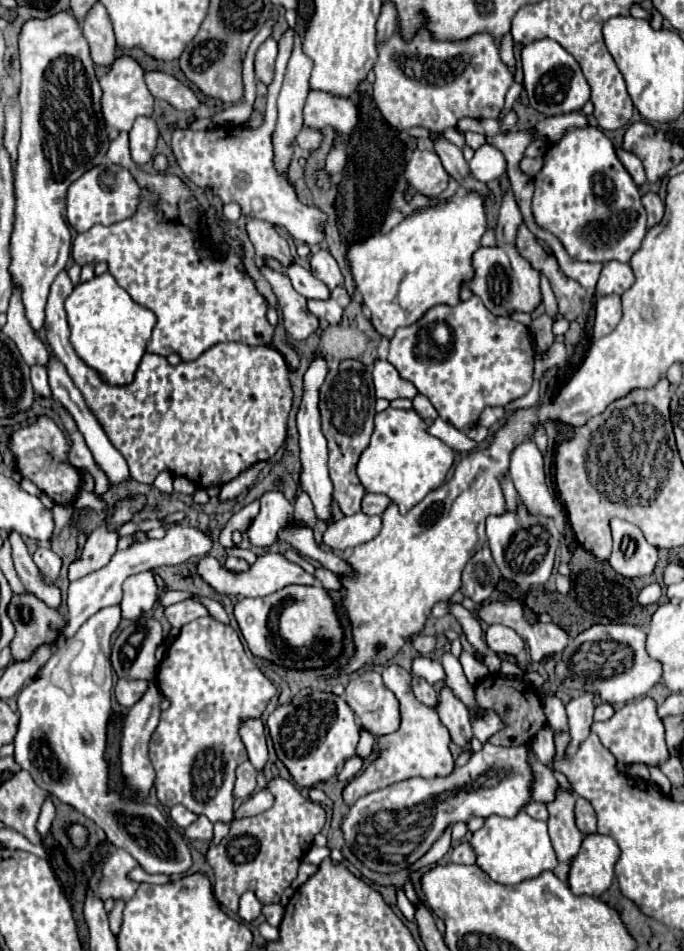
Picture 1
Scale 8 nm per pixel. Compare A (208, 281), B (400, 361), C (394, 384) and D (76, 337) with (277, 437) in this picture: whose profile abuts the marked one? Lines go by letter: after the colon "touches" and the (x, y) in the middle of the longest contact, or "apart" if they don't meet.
A: touches (226, 342)
B: apart
C: apart
D: touches (83, 361)

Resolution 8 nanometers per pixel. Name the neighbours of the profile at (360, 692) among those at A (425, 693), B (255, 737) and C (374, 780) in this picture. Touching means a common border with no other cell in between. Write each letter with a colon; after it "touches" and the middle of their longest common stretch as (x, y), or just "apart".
A: apart
B: apart
C: touches (398, 706)

